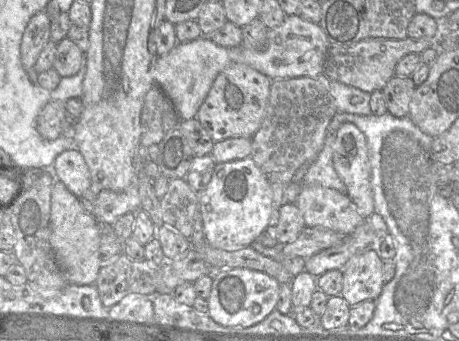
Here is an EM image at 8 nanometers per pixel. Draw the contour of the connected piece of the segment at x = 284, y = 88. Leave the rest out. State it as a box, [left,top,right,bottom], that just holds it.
[251,74,336,184]

